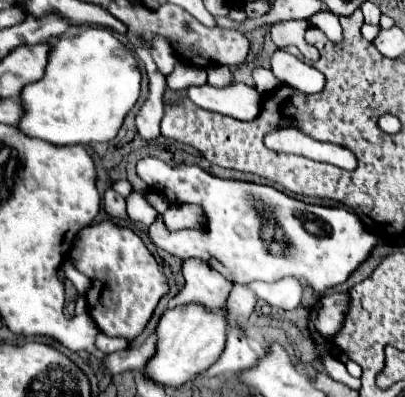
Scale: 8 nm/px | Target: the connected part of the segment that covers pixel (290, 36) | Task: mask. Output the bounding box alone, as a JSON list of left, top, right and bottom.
[271,19,317,61]

